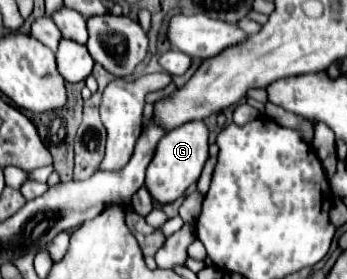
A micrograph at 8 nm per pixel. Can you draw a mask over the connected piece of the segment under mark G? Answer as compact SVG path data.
M189 121L189 123L179 125L173 131L169 131L159 141L155 157L147 167L147 179L145 179L147 191L151 193L151 197L159 205L169 205L169 203L177 201L199 179L201 169L203 169L203 165L205 165L205 161L209 157L207 137L209 137L209 131L207 131L203 121Z

